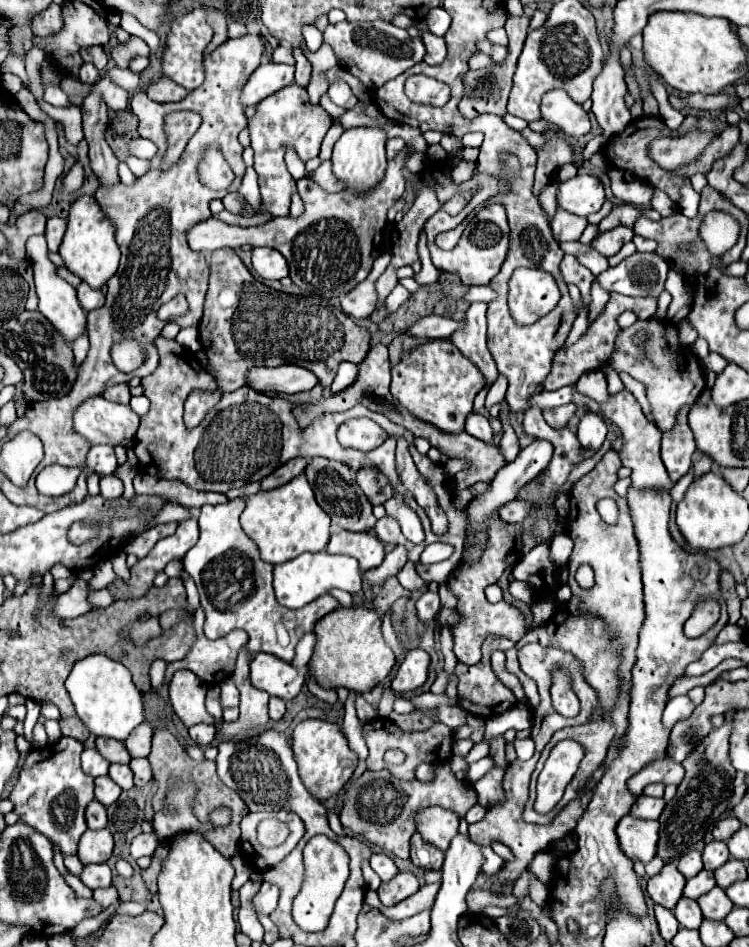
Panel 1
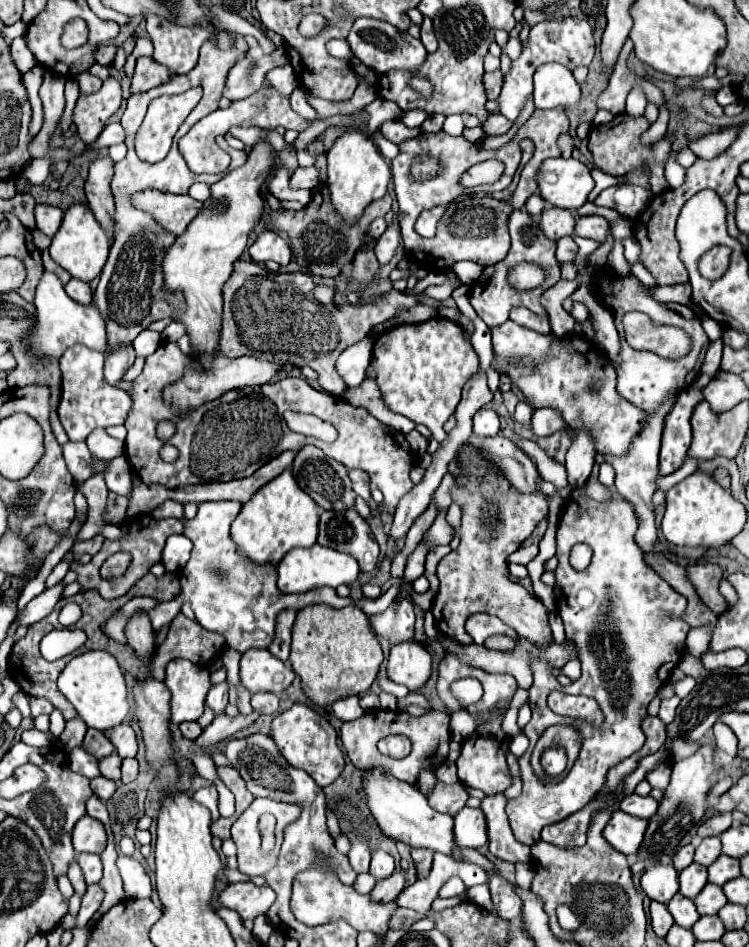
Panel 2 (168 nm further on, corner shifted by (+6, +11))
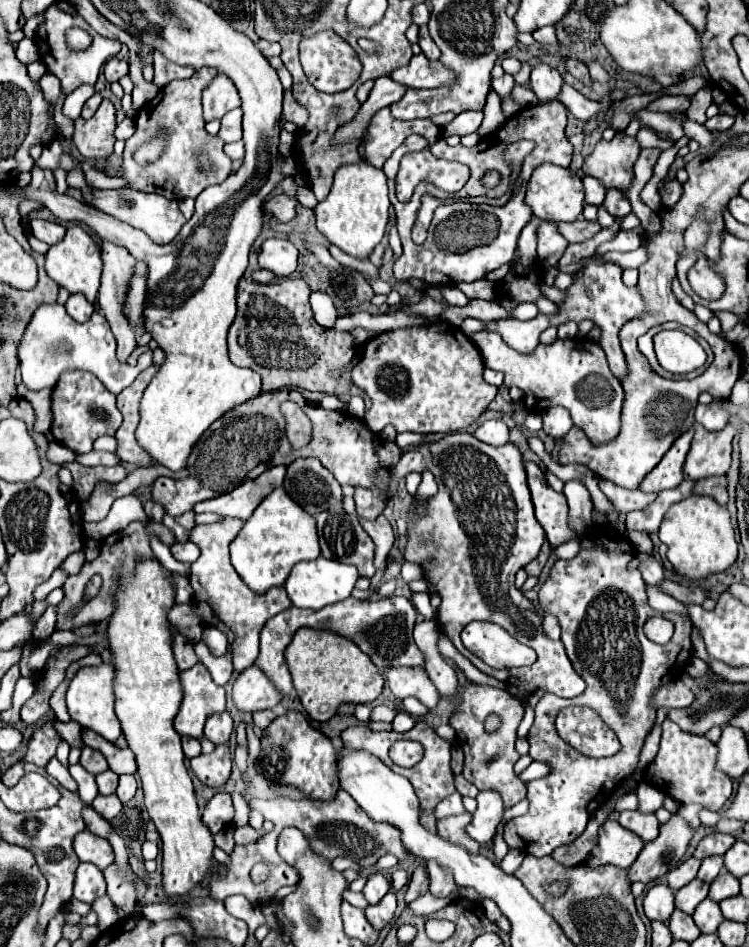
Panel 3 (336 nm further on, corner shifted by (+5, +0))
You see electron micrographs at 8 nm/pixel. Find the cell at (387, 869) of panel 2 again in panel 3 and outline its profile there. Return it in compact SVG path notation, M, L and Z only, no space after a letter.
M373 873L373 875L369 875L369 879L363 887L363 895L369 901L369 905L377 905L389 889L391 889L391 883L385 879L385 875L383 873Z

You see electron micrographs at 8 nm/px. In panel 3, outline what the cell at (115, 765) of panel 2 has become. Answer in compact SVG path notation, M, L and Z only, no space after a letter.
M103 771L103 773L99 773L99 775L95 777L95 781L97 781L97 787L99 787L99 793L101 793L101 795L111 795L111 793L115 793L115 789L117 789L119 775L113 773L113 771Z

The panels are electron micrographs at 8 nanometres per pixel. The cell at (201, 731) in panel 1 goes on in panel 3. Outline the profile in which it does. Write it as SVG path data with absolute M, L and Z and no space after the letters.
M181 737L181 743L183 743L183 753L185 753L187 759L193 759L193 757L201 755L199 739L195 739L195 737Z

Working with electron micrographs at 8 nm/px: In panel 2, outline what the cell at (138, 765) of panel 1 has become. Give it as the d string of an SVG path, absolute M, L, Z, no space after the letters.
M124 758L122 760L122 782L128 784L136 780L138 776L138 760L136 758Z

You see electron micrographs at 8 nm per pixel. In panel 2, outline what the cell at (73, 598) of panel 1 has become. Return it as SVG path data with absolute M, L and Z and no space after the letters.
M58 582L56 586L52 588L46 588L40 596L36 596L34 600L28 602L28 606L24 608L24 616L20 618L20 624L34 624L46 616L52 614L56 602L62 600L62 590L64 590L64 582Z

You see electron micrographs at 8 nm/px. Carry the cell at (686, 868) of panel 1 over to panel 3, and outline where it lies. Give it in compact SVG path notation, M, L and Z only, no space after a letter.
M691 857L687 859L685 863L681 863L677 869L673 869L671 873L667 873L667 885L673 889L673 891L679 891L681 887L685 887L687 883L691 883L695 877L697 877L697 869L699 869L701 861Z

